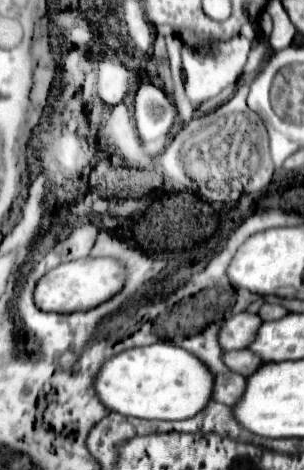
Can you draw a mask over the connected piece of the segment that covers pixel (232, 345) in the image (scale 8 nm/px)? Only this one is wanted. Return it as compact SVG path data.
M241 312L227 318L219 330L219 344L223 350L241 350L253 342L257 328L261 326L261 318L257 314Z

